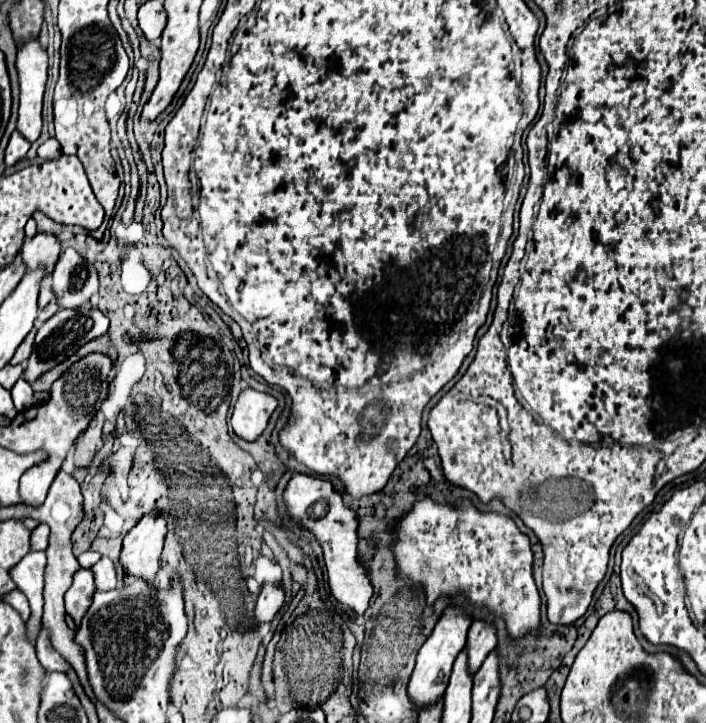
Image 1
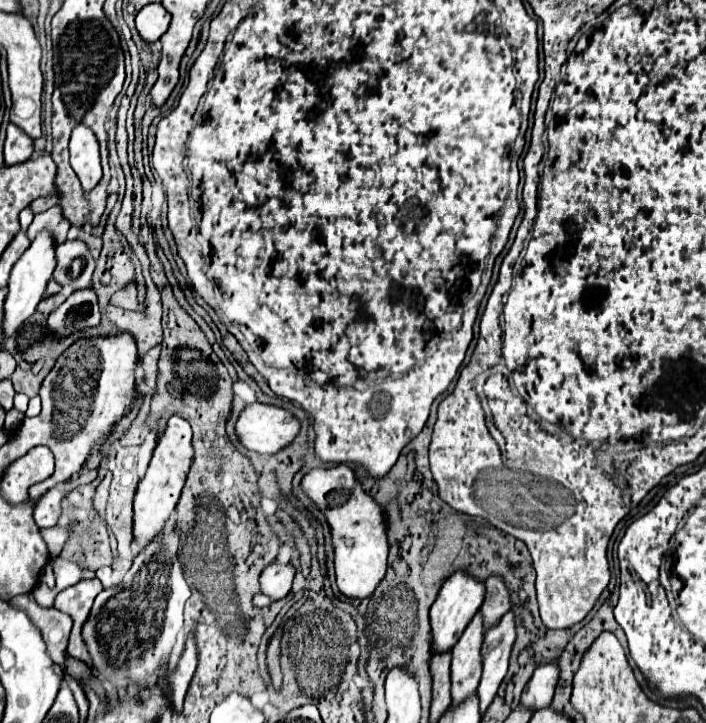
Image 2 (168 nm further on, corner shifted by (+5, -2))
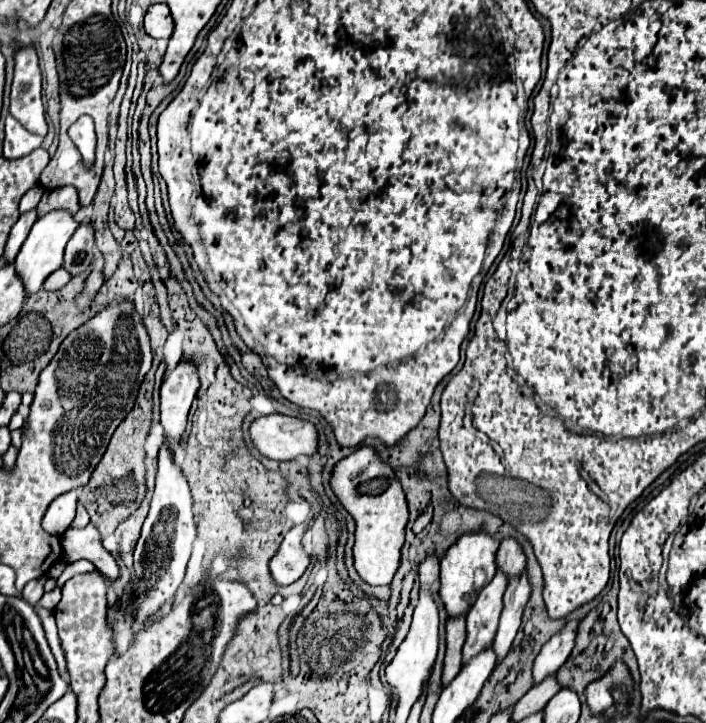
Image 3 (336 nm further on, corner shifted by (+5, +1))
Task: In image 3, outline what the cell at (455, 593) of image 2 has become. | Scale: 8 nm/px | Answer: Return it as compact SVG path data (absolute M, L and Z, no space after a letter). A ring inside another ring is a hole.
M467 532L463 536L457 538L457 542L445 552L445 556L441 558L441 600L445 604L445 610L449 616L459 616L465 614L471 604L475 602L477 594L481 592L483 586L477 586L473 576L477 568L483 568L487 572L487 582L495 576L497 572L497 564L495 564L495 554L499 548L499 540L493 538L489 532Z

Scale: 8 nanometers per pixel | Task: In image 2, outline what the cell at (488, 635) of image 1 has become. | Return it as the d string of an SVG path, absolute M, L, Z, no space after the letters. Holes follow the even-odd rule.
M489 577L485 581L485 601L481 605L483 631L489 631L499 623L499 619L511 609L509 593L499 577Z

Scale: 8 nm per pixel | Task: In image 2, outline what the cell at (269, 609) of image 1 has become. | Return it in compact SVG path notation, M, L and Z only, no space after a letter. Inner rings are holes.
M271 563L259 579L261 585L261 593L269 595L271 601L279 601L283 599L289 589L291 589L291 581L293 581L295 569L291 565L281 565L281 563Z

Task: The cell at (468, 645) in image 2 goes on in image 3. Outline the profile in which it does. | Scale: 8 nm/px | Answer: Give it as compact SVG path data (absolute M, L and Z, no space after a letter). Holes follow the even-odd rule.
M497 570L493 580L479 592L475 604L467 612L467 640L463 646L463 662L473 658L491 644L495 630L499 626L499 616L503 610L503 594L507 588L505 572Z

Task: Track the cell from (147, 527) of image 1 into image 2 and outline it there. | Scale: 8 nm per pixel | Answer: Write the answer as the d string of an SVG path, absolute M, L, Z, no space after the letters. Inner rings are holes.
M173 415L167 423L167 431L165 435L159 439L149 469L143 477L143 481L137 487L135 493L135 501L133 501L133 539L139 545L139 551L143 551L151 541L155 541L159 537L159 533L163 531L165 523L169 521L177 499L181 495L181 489L185 485L185 477L191 465L191 457L193 457L193 447L191 447L191 425L187 419Z

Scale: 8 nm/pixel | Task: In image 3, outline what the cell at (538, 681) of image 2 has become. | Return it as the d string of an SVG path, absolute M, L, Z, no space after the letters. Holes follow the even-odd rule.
M567 620L565 626L541 648L539 656L535 658L533 664L533 678L535 682L541 682L547 674L555 674L559 666L569 658L573 646L575 646L575 636L581 620Z

